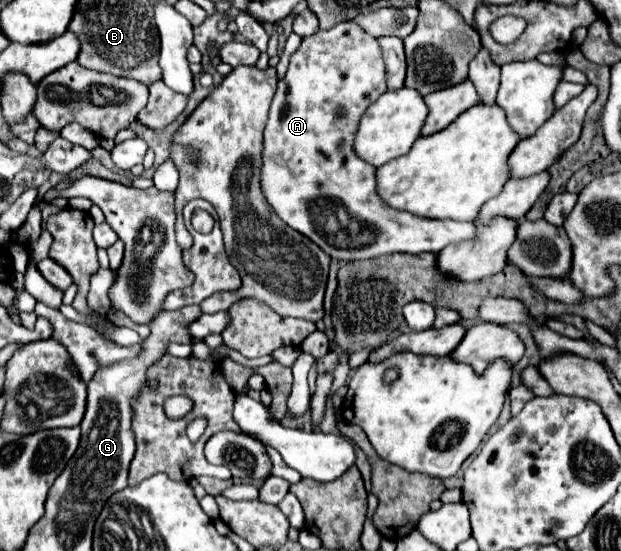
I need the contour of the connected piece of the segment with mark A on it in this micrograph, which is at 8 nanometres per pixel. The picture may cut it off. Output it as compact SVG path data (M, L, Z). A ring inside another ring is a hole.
M353 20L349 22L341 22L329 30L319 30L317 34L309 36L309 38L303 38L299 50L291 56L291 62L289 62L289 70L285 74L285 78L281 78L277 82L277 92L275 92L275 98L271 102L271 110L269 110L269 122L265 126L265 152L263 152L263 168L261 168L261 186L263 186L263 192L265 192L265 198L269 200L269 204L273 206L273 210L281 216L281 220L285 220L287 226L291 226L293 230L305 234L307 238L311 238L323 252L327 252L331 258L337 258L337 260L343 260L343 262L351 262L351 260L367 260L367 258L373 258L373 256L383 256L383 254L391 254L391 252L411 252L411 254L419 254L419 252L439 252L441 248L445 248L447 244L459 244L459 242L465 242L465 240L473 240L477 236L477 228L473 222L457 222L457 220L421 220L417 216L409 216L409 214L403 214L403 212L389 212L389 208L385 208L385 204L381 204L381 200L377 200L377 192L375 192L375 168L365 164L359 156L353 156L353 136L357 132L357 120L361 118L361 114L365 112L365 108L369 104L373 104L381 94L385 92L385 64L383 64L383 58L381 58L381 48L377 44L377 38L369 36L367 32L363 32ZM339 206L345 206L345 210L349 212L349 216L353 216L353 220L357 220L359 224L365 224L365 228L371 228L371 232L375 234L375 240L371 244L367 244L365 248L345 248L345 246L339 246L335 238L329 238L329 234L333 232L333 236L337 236L339 228L337 230L331 230L331 216L337 216L337 208Z

